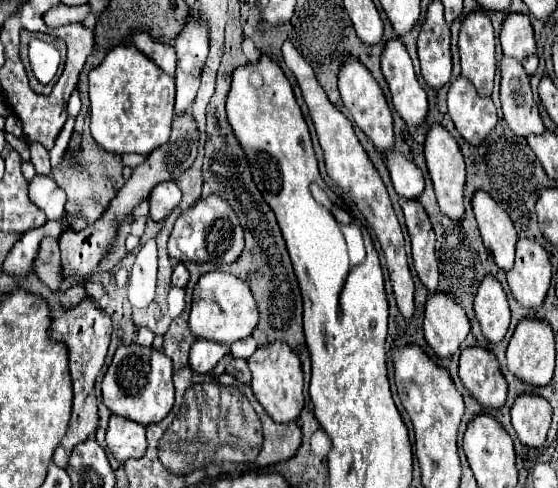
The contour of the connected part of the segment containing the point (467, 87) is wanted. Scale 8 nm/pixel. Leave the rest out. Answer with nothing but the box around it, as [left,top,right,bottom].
[447,77,497,145]

